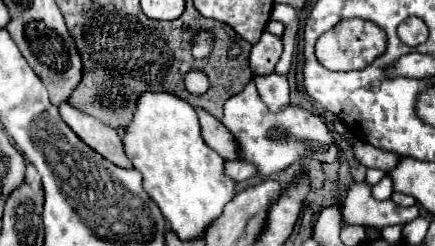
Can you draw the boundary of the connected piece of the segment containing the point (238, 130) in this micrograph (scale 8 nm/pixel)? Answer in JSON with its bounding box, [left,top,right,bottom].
[221,81,337,177]

